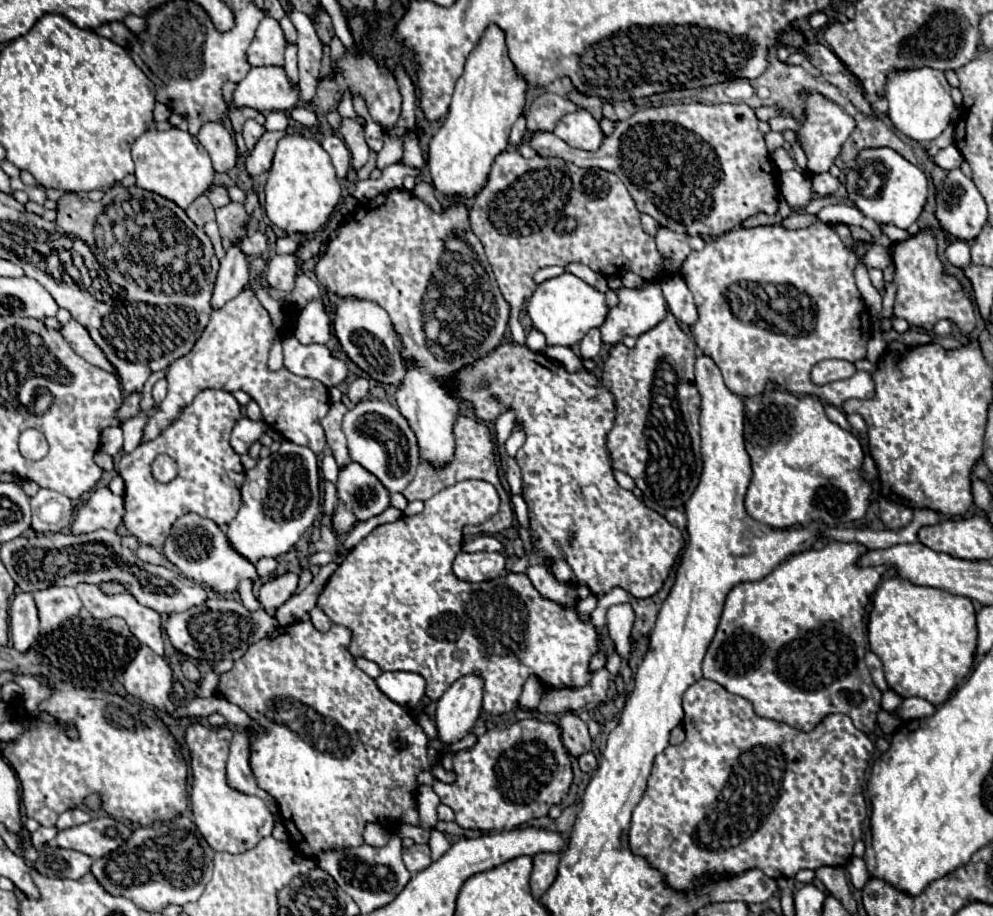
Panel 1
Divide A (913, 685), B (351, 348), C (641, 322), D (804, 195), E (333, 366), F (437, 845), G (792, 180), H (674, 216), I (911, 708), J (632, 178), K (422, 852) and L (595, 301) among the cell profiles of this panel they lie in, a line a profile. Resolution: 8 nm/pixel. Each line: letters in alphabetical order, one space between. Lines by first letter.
A
B
C
D G
E
F
H J
I
K
L

